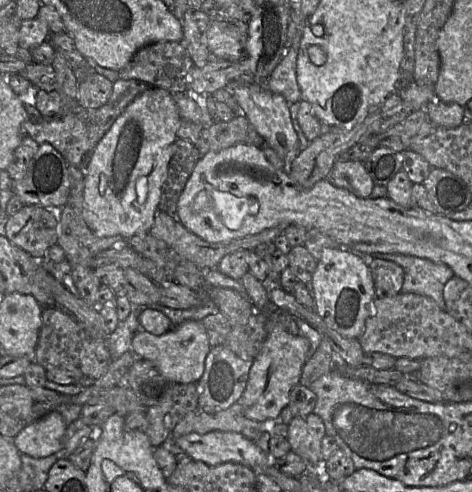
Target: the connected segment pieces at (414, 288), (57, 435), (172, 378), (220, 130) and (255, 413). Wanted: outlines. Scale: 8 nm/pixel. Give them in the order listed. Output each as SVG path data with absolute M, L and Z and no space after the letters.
M396 253L361 254L361 256L366 261L376 257L397 263L404 270L401 292L427 296L434 300L440 309L445 310L443 289L445 284L454 277L453 270L446 264Z
M53 410L26 426L13 442L21 454L41 458L61 453L66 424L61 414Z
M187 320L162 335L139 330L135 333L131 349L138 358L155 363L159 374L170 383L198 382L204 372L205 360L211 350L205 327L198 320Z
M236 114L230 121L213 121L210 125L203 127L197 148L203 155L236 144L261 147L264 142L264 138L251 125L246 116Z
M269 321L269 331L260 351L253 359L248 374L246 387L238 399L238 403L243 407L246 417L260 423L274 424L275 419L283 408L289 403L290 392L294 386L300 384L300 377L305 361L308 358L310 349L309 340L302 335L292 335L286 332L279 323Z

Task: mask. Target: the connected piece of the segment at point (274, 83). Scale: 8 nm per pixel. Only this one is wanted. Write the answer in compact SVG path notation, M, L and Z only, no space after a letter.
M298 32L288 53L266 81L266 88L273 93L282 95L291 105L301 100L301 90L297 82L296 63L301 32Z

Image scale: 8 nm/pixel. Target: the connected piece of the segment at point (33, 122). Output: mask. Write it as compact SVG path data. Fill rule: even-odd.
M119 79L113 82L112 93L102 107L98 109L84 109L80 107L77 114L66 114L52 120L43 118L35 106L24 104L27 117L22 124L22 129L25 131L25 135L30 136L39 145L44 143L51 144L61 153L68 166L75 165L80 168L85 153L95 148L114 120L148 87L150 86L139 80Z

